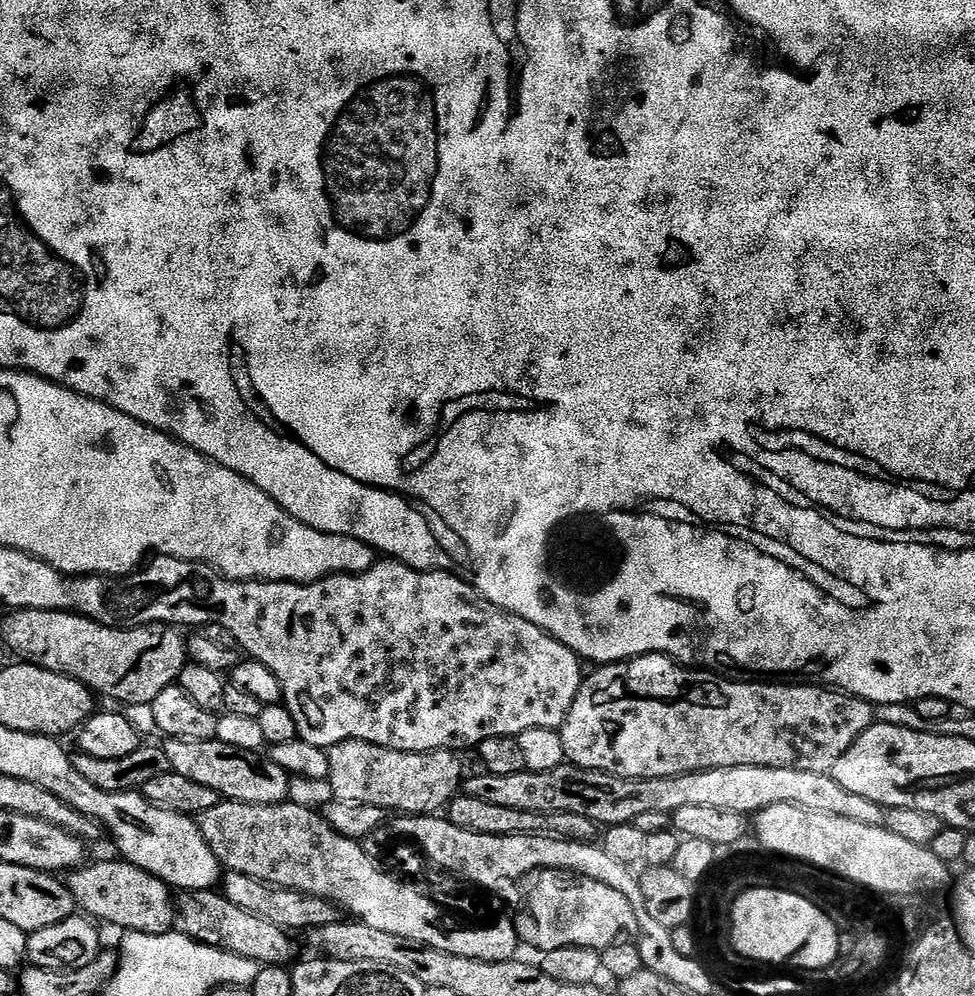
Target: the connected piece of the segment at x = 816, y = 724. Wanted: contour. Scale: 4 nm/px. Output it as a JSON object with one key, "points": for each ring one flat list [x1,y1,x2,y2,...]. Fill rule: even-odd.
{"points":[[606,664,595,669,596,673,592,677,585,679,581,683,578,694,574,698,574,706,570,706,570,714,566,718,566,722,558,730,560,737,562,738,562,746,564,747,564,758,567,763,576,764,580,768,589,768,590,770,602,770,603,772,609,772,615,776,625,776,626,778,666,778,667,776,681,776,687,772,701,772,707,768,729,768,730,766,778,766,779,768,793,768,794,770,814,770,815,772,827,772,831,773,834,762,838,762,838,758,842,758,842,754,846,754,846,750,850,750,850,746,853,742,865,732,870,725,874,722,874,708,873,705,869,704,868,701,858,698,857,696,850,696,846,692,841,692,839,690,833,690,828,686,817,686,812,682,794,682,788,688,744,688,744,684,724,684,724,680,712,680,708,676,699,676,699,678,694,678,691,680,688,676,679,677,678,683,676,684,676,693,674,694,674,699,669,700,665,698,660,700,660,696,654,696,654,690,652,689,652,684,644,682,646,684,640,685,640,680,642,681,641,673,637,670,622,670,621,668,616,668,613,664]]}

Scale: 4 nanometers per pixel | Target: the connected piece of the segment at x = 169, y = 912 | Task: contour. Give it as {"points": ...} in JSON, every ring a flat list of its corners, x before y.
{"points":[[123,858,115,859,100,860,97,864,88,862,67,873,66,883,72,892,72,897,76,900,77,909,81,913,87,914,93,921,109,920,110,923,117,924,120,930,146,932,148,934,173,931,177,927,176,904,172,901,173,889,162,883,154,874,128,863,127,860]]}

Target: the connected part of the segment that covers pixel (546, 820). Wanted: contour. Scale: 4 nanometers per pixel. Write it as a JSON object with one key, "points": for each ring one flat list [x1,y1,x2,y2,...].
{"points":[[458,794,452,799,452,803,446,809,446,819,454,826,462,826,466,830,474,830,478,834,494,834,495,836,543,834,581,842,595,841,598,836,596,821,582,814,574,814,573,812,523,812,517,808,496,806,494,802,482,802,482,798,463,794]]}

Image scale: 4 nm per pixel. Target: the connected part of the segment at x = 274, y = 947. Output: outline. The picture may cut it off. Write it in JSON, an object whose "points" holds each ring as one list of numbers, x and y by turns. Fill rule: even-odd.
{"points":[[204,894,192,908,192,913,188,916,188,921,183,921,183,931,188,935,197,937,204,944,214,944,218,948,226,948,228,951,245,956,251,960,257,960,261,966,284,966,292,956,292,940,285,929,274,926,274,922,266,922,266,918,258,918,258,914,250,914,250,910,242,910,242,906,234,906,224,895,217,895,217,900,212,894]]}

